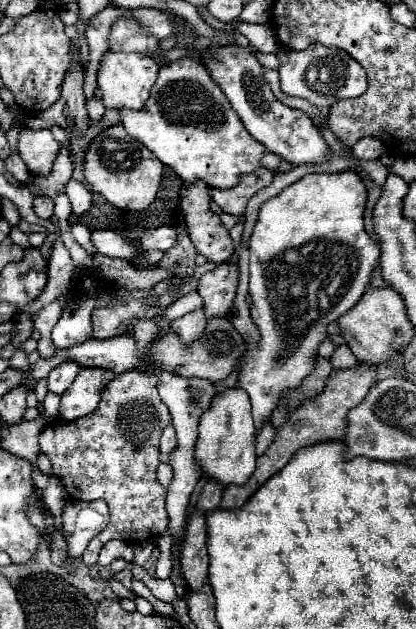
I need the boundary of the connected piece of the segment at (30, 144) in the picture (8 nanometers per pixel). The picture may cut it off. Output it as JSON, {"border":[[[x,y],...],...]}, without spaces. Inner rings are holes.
{"border":[[[24,127],[18,139],[18,153],[28,163],[32,175],[48,175],[56,159],[60,145],[52,137],[50,129],[28,129]]]}

